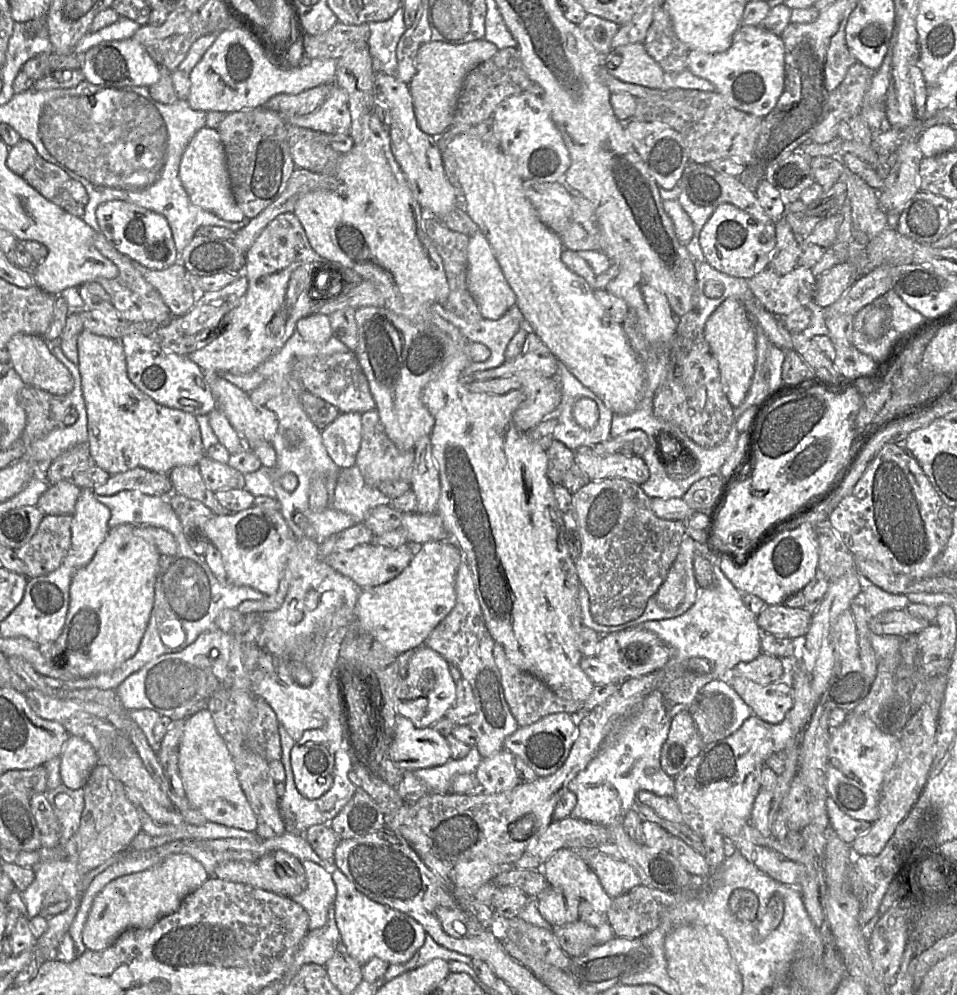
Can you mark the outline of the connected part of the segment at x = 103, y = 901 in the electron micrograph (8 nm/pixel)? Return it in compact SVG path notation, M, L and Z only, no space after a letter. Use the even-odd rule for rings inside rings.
M173 853L147 870L113 880L94 900L82 936L86 949L101 951L127 929L154 926L163 917L176 912L183 899L209 877L204 866L195 858L184 853Z

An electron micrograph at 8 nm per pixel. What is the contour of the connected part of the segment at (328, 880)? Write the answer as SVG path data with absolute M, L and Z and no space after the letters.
M309 860L301 862L306 873L307 886L292 899L308 913L311 931L326 924L328 911L336 898L336 886L331 873L324 868Z

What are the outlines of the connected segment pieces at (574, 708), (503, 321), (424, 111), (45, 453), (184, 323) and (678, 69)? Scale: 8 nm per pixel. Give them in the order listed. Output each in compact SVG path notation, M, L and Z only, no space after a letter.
M498 643L494 645L493 658L501 674L505 699L520 727L529 726L550 714L558 712L564 712L578 717L583 714L585 702L559 697L538 677L512 664L508 660L503 646Z
M442 303L433 304L432 309L436 314L440 315L442 318L449 321L455 327L457 327L468 341L482 343L485 346L487 346L491 351L491 355L486 361L471 362L464 369L462 377L465 379L465 383L466 380L468 380L468 377L472 376L475 372L495 368L505 362L505 352L507 345L520 328L520 321L513 317L509 312L506 312L498 320L482 318L478 322L468 322L447 310Z
M485 38L461 45L430 41L420 47L416 56L416 72L409 85L414 111L420 129L431 136L441 136L453 121L463 82L468 73L491 59L498 47Z
M60 345L53 347L52 354L63 363L73 377L73 388L69 397L71 407L78 412L78 419L72 425L61 425L45 437L33 442L21 458L30 464L32 477L44 482L47 482L46 473L53 460L68 449L88 441L88 418L79 369L66 357Z
M242 272L232 283L218 291L200 292L187 314L174 317L168 325L162 325L152 336L147 337L152 337L165 351L189 355L214 341L225 330L231 319L231 311L241 302L247 289L248 280Z
M663 6L655 10L643 44L666 74L677 75L687 68L690 49L677 37Z

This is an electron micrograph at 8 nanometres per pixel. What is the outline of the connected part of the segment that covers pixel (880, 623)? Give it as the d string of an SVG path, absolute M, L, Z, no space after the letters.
M894 609L880 613L870 619L871 633L898 635L905 637L927 628L931 622L910 615L906 609Z

